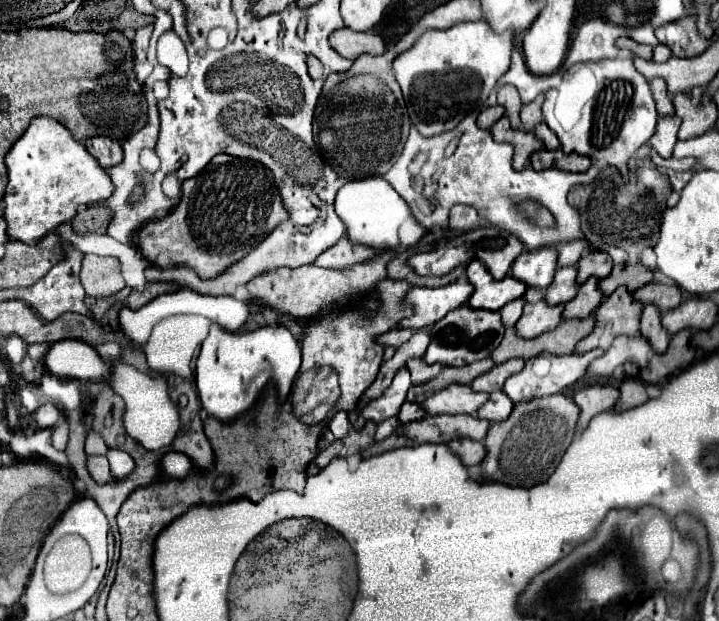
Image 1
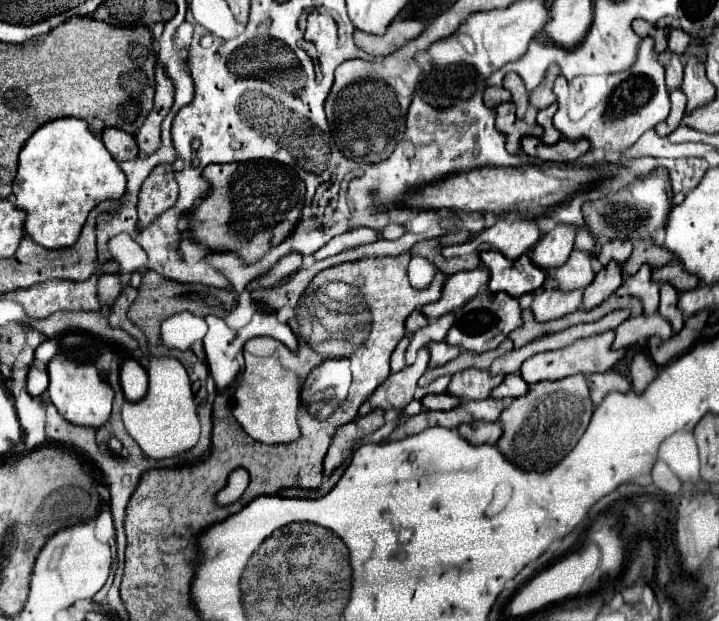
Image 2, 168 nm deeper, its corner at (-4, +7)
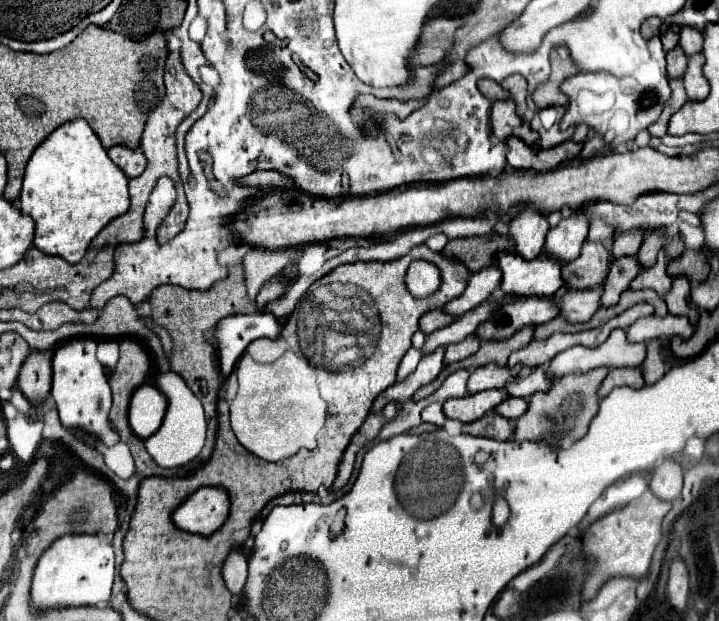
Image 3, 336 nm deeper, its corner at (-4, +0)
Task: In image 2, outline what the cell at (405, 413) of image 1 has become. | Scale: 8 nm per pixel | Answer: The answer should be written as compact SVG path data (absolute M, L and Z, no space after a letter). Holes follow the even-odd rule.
M429 394L421 400L421 404L425 410L451 410L459 404L459 398L449 394Z

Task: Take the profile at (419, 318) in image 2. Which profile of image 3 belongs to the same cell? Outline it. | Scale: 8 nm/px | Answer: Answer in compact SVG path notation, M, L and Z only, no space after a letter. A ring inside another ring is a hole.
M435 309L435 311L429 311L429 313L425 313L421 317L419 327L421 327L421 331L425 335L429 335L429 333L433 333L437 329L443 329L443 327L451 325L453 321L455 321L455 317L451 317L449 313L443 313L443 309Z

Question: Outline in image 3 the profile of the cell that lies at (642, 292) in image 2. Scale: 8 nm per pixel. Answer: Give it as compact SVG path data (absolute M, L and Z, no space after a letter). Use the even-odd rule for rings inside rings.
M661 249L659 257L657 257L657 263L653 267L649 267L649 269L643 269L633 279L631 289L653 289L663 297L673 285L673 277L667 273L667 263L669 263L669 257Z

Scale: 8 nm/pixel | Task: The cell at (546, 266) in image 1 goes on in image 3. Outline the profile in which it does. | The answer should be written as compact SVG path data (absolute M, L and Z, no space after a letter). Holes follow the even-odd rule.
M571 213L563 217L557 227L549 229L545 253L563 263L569 263L575 257L579 257L589 233L589 223L591 221L585 213Z

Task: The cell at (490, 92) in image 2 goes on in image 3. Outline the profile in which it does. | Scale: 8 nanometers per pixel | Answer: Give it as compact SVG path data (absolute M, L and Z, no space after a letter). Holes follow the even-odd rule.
M481 79L481 81L477 83L477 87L479 87L479 91L481 91L487 99L491 99L491 101L509 97L509 91L505 91L499 83L495 83L495 81L491 81L491 79Z

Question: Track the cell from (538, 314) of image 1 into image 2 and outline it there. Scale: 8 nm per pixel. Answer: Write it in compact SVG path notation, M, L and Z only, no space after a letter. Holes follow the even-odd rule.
M543 290L535 296L531 310L537 322L547 322L561 318L565 314L571 314L581 308L581 296L583 290L573 292L561 292L561 290Z

